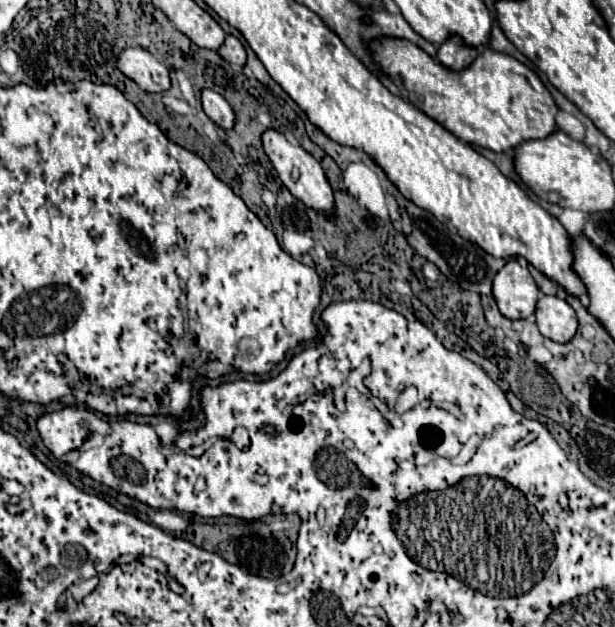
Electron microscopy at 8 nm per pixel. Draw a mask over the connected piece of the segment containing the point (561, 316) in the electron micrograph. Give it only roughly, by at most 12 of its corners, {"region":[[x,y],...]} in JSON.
{"region":[[541,295],[535,317],[541,335],[567,343],[577,333],[573,307]]}

